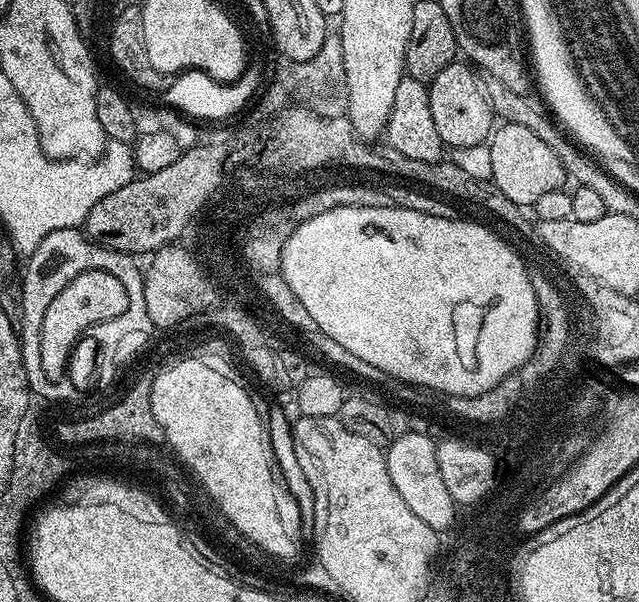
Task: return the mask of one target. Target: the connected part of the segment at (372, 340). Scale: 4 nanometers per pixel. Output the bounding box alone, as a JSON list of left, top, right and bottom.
[281,206,538,397]

